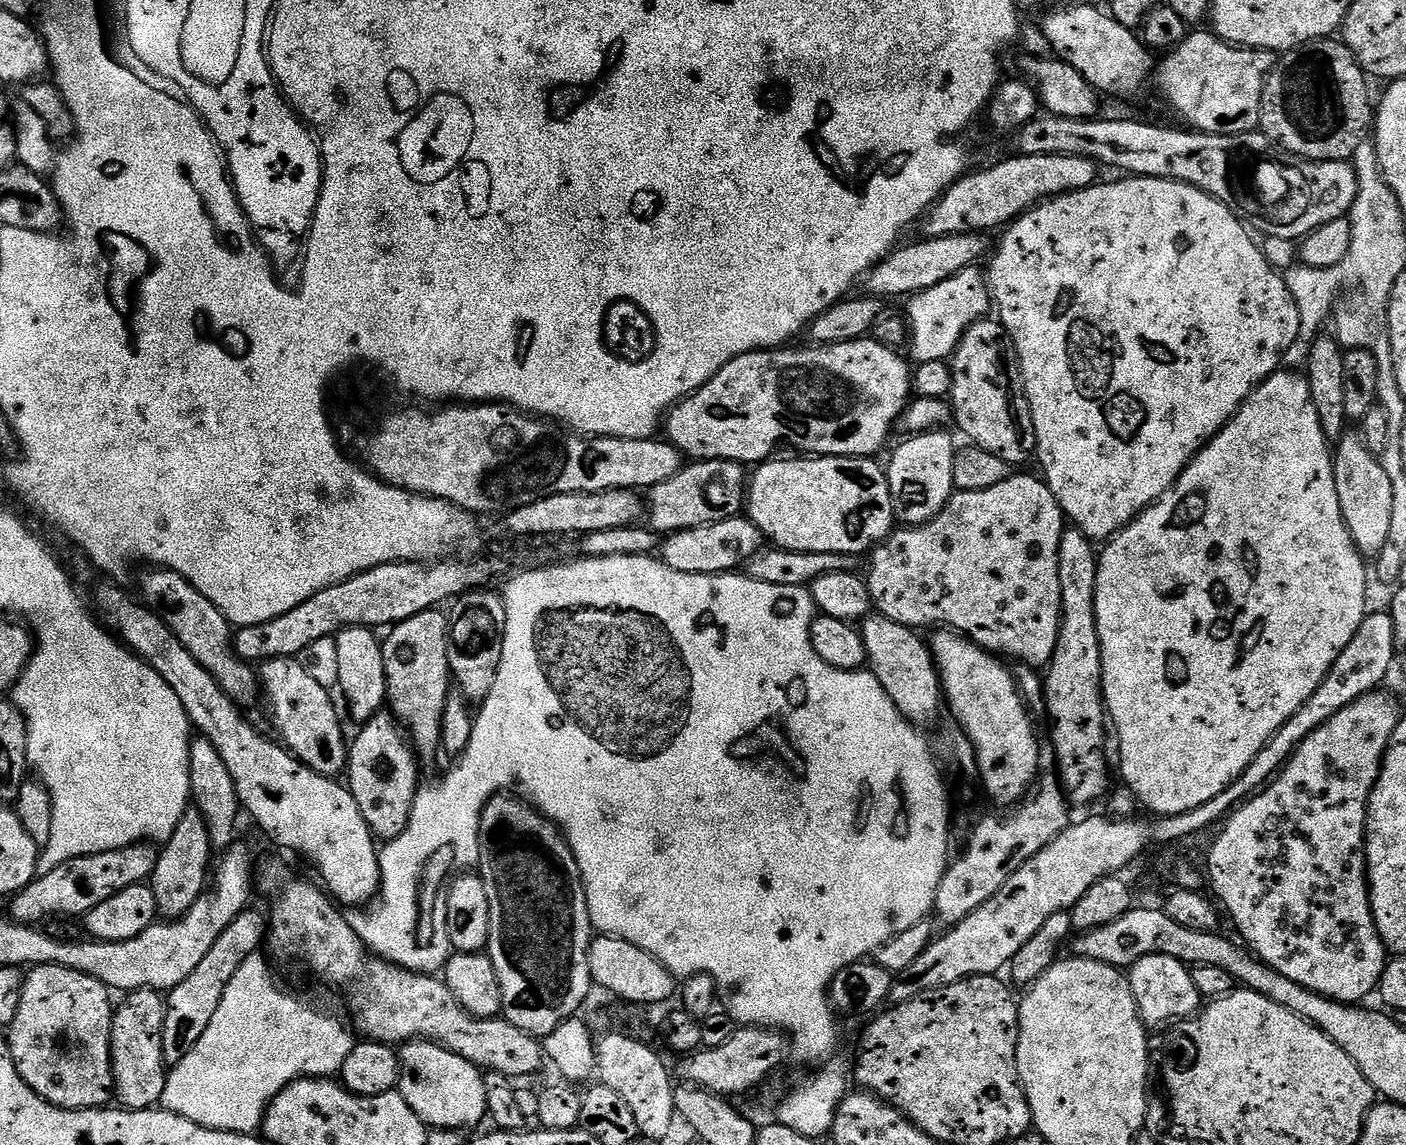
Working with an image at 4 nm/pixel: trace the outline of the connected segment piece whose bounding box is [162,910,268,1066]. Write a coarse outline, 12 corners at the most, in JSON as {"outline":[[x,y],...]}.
{"outline":[[245,910],[167,993],[164,1063],[182,1062],[268,920]]}

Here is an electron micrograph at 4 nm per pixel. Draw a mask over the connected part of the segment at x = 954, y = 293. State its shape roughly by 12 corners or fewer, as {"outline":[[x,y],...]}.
{"outline":[[976,266],[917,292],[906,348],[947,361],[994,308]]}

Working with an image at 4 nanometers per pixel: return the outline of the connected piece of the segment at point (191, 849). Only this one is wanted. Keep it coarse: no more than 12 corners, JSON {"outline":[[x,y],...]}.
{"outline":[[189,807],[150,881],[156,911],[178,920],[206,891],[214,849]]}

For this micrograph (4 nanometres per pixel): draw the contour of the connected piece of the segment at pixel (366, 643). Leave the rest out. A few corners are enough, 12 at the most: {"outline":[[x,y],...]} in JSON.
{"outline":[[373,629],[335,637],[336,678],[363,726],[388,699],[384,645]]}

